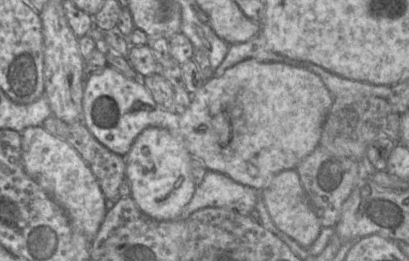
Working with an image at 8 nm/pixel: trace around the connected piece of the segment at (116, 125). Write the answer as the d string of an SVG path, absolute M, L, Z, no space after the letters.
M246 59L228 68L221 76L214 76L207 80L195 93L191 94L191 103L183 114L174 110L161 108L153 99L142 80L130 79L115 68L107 65L99 74L91 74L85 77L84 93L82 100L82 121L92 135L110 151L125 156L137 136L147 127L154 126L166 129L175 136L194 157L201 160L208 170L223 173L235 182L254 188L257 191L264 189L270 180L279 172L287 169L295 169L297 165L319 145L322 127L333 103L333 96L325 86L321 78L314 72L300 66L285 62L259 62L256 59Z

